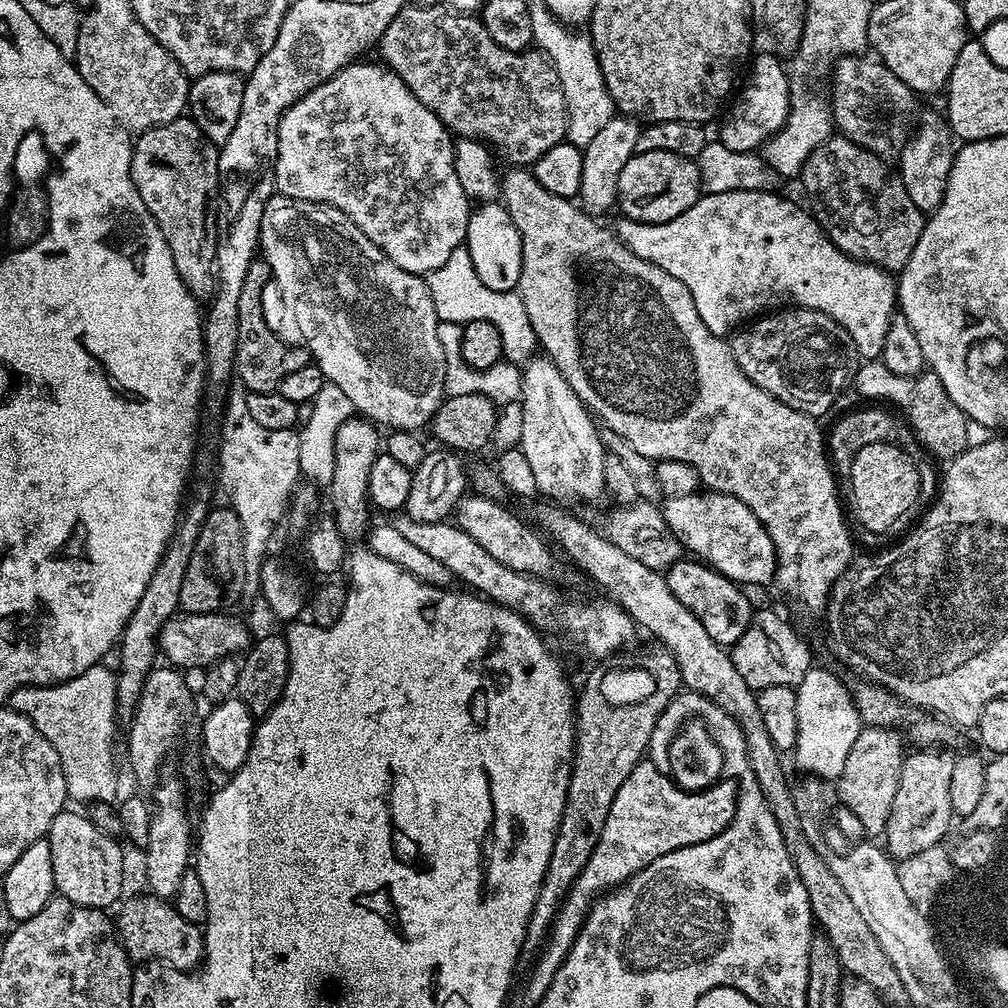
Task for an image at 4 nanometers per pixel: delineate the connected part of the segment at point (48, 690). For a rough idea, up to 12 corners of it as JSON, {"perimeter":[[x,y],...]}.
{"perimeter":[[116,672],[14,690],[74,801],[115,801]]}

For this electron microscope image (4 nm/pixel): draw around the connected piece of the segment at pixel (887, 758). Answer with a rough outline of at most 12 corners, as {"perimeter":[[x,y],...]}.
{"perimeter":[[864,726],[834,787],[865,837],[884,835],[904,765],[893,729]]}

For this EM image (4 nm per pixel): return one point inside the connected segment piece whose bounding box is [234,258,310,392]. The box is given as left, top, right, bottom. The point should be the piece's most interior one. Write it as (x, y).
(263, 357)

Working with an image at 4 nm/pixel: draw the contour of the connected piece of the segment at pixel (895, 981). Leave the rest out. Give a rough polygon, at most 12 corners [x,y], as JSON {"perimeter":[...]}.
{"perimeter":[[548,502],[538,526],[743,726],[813,919],[843,971],[909,996],[807,842],[756,692],[667,577]]}

